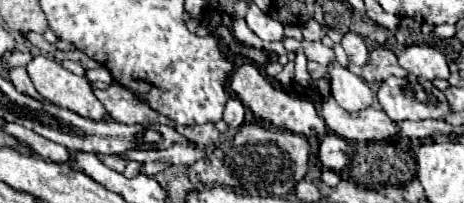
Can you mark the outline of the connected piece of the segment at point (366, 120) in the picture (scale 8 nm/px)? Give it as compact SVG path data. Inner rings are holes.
M332 96L322 104L320 116L326 120L326 126L334 134L354 142L386 140L400 132L398 124L390 120L382 110L366 108L364 112L350 114L350 112L344 112Z

